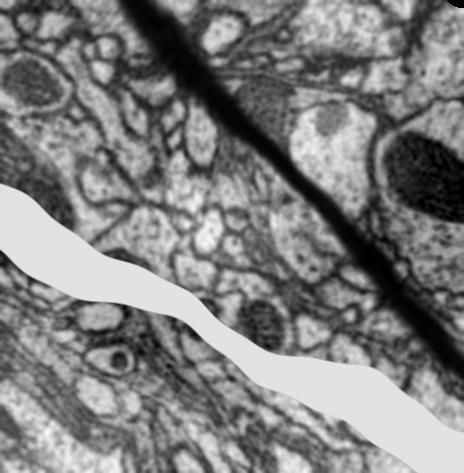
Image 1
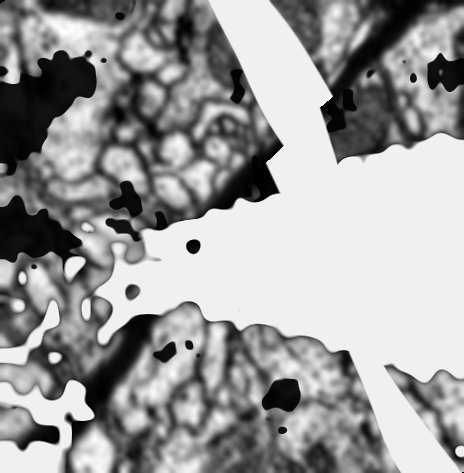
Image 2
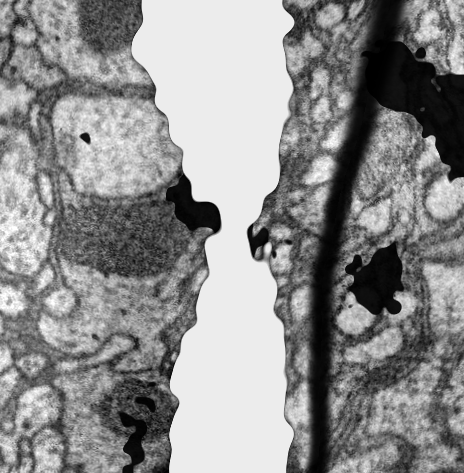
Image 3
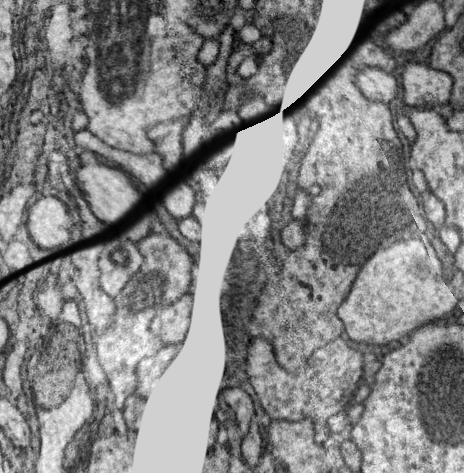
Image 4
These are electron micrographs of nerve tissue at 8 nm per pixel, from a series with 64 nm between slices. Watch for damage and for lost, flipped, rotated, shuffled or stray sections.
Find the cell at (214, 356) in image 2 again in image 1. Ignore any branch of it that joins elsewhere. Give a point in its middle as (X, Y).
(344, 352)

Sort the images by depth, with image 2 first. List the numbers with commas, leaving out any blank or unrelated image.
2, 3, 4, 1

